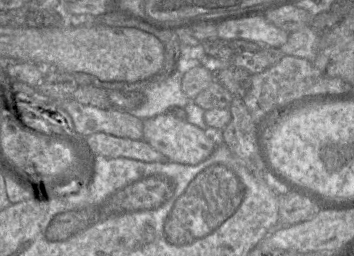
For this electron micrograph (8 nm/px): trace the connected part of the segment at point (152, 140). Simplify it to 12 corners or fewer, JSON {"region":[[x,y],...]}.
{"region":[[170,114],[143,120],[143,140],[171,162],[196,165],[221,140]]}

